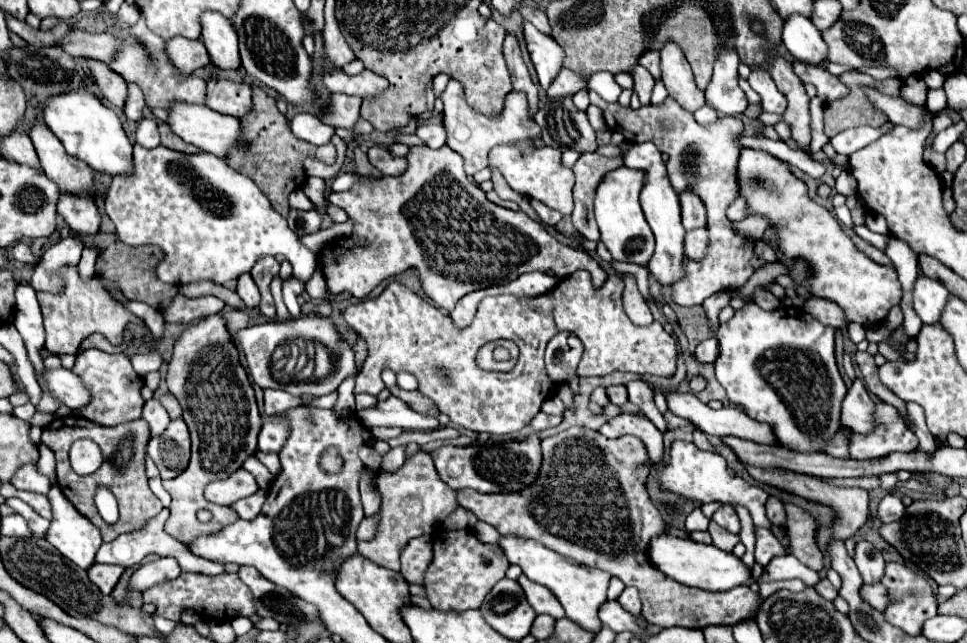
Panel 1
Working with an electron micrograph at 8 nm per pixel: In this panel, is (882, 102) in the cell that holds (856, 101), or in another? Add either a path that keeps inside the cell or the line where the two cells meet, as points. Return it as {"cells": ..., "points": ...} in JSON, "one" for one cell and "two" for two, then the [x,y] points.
{"cells":"two","points":[[887,120],[884,113],[878,111],[866,95],[864,95],[862,87],[875,87],[886,95],[891,95],[892,97],[900,96]]}

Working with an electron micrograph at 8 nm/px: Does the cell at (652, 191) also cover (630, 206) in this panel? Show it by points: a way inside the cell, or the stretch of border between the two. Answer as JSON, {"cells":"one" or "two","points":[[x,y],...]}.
{"cells":"two","points":[[645,175],[644,186],[640,191],[639,200],[642,211],[646,216],[646,221],[655,237],[654,254],[650,257],[650,262],[647,265]]}

